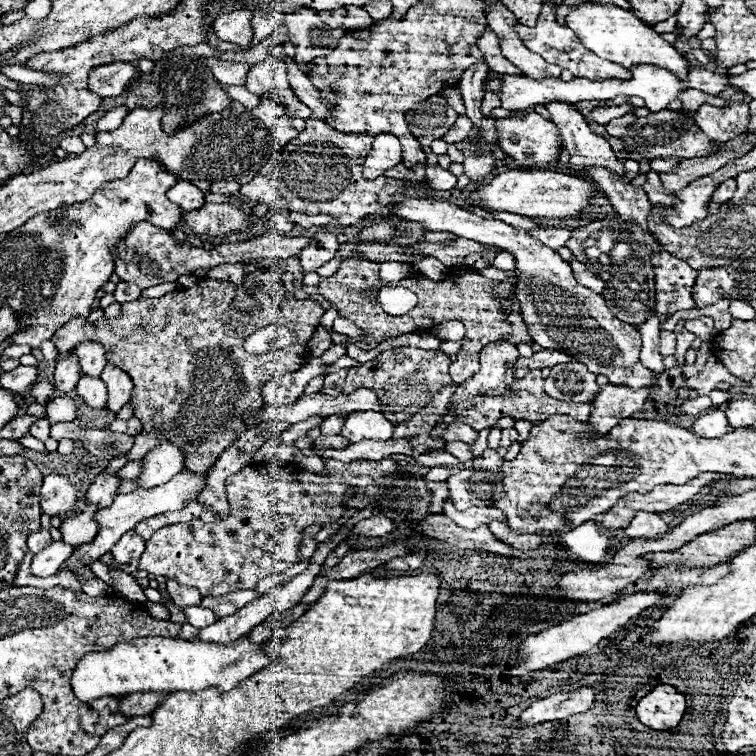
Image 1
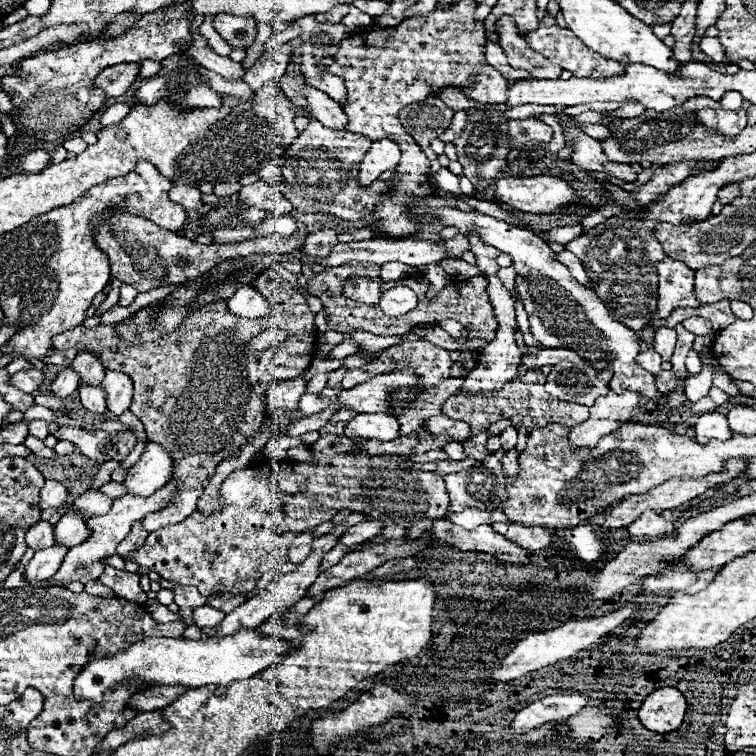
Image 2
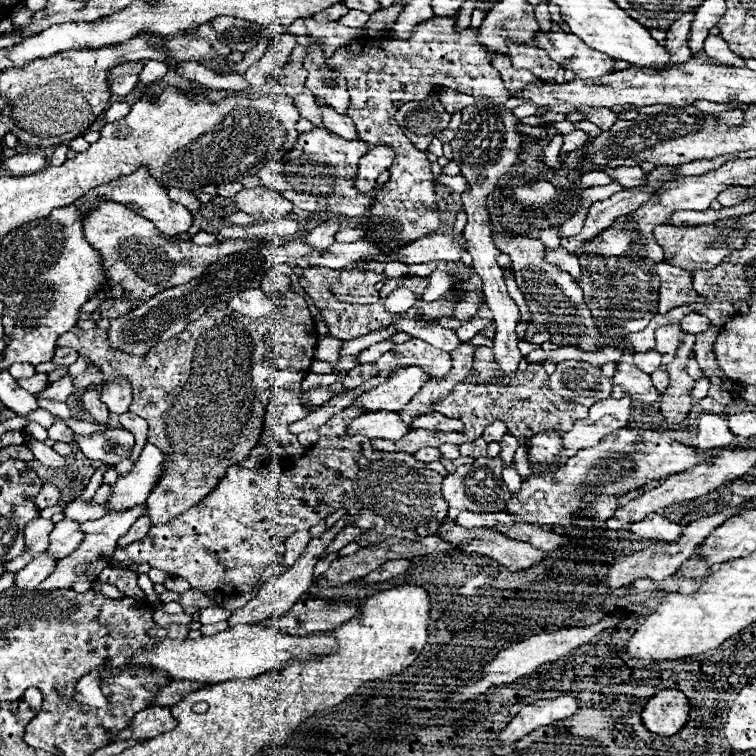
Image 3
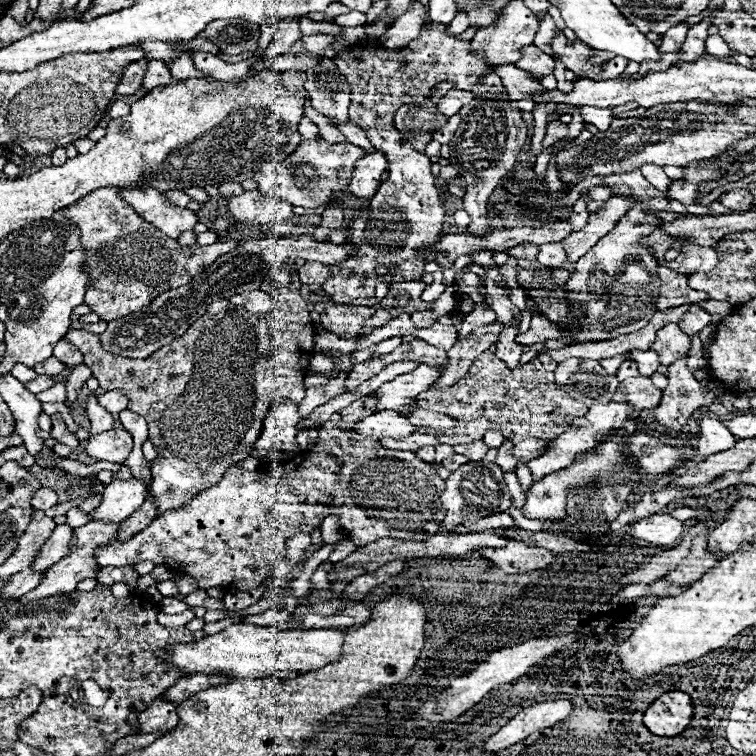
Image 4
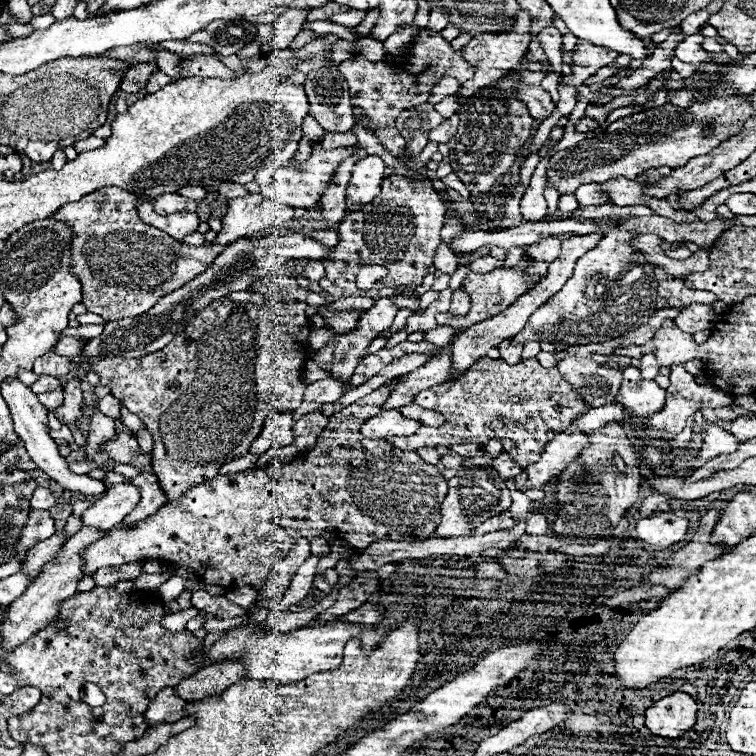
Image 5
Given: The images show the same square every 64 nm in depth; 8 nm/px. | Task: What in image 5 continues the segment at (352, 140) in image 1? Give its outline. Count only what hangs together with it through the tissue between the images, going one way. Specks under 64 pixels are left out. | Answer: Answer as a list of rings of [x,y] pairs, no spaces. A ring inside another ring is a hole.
[[[314,142],[310,158],[306,162],[294,164],[294,160],[290,160],[286,166],[276,166],[276,168],[266,166],[266,168],[258,170],[254,182],[260,184],[260,194],[266,198],[284,202],[284,204],[294,206],[294,208],[316,208],[322,200],[322,194],[326,192],[326,188],[332,182],[332,176],[334,176],[338,162],[342,162],[342,158],[350,158],[350,154],[354,154],[354,150],[358,150],[358,148],[346,146],[346,148],[324,150],[320,142]]]

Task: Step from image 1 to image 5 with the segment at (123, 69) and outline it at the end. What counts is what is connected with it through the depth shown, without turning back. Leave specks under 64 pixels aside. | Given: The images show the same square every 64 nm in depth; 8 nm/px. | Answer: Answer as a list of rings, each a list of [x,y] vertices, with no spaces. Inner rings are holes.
[[[142,62],[142,64],[130,66],[128,72],[126,72],[124,78],[122,78],[120,92],[124,92],[124,94],[134,94],[134,92],[142,90],[154,70],[156,70],[156,64],[154,64],[154,62]]]

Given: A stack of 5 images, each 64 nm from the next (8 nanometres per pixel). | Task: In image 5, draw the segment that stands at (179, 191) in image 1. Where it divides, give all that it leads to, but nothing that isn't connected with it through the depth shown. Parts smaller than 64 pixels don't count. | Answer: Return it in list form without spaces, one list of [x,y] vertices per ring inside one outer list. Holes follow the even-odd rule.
[[[170,192],[170,194],[162,194],[158,198],[154,198],[154,208],[158,214],[174,214],[180,210],[188,210],[188,212],[196,212],[198,204],[186,196],[180,196],[178,192]]]

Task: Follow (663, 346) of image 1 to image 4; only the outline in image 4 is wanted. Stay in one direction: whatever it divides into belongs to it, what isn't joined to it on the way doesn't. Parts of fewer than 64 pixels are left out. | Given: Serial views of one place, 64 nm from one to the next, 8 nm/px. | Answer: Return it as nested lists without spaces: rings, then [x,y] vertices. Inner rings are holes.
[[[668,324],[656,332],[656,342],[652,344],[652,350],[658,352],[660,364],[670,366],[678,358],[690,354],[690,336],[684,334],[676,324]]]

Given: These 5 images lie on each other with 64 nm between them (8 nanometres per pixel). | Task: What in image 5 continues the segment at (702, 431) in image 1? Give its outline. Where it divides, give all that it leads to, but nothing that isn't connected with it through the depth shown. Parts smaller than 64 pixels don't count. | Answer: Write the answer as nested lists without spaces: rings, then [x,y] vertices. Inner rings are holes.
[[[706,422],[706,428],[704,428],[702,436],[704,436],[704,440],[702,440],[702,448],[700,448],[698,456],[704,458],[704,460],[714,458],[718,454],[732,452],[740,444],[730,432],[726,432],[724,428],[720,428],[716,422]]]

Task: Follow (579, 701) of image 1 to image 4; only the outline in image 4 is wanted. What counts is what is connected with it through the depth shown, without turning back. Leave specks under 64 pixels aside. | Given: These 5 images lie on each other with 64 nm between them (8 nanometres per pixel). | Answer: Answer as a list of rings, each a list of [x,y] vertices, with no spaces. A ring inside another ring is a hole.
[[[554,700],[554,702],[538,702],[528,708],[524,708],[520,714],[516,714],[508,724],[504,724],[494,736],[490,736],[484,744],[486,752],[498,752],[512,744],[522,742],[532,732],[550,728],[556,722],[562,722],[572,714],[574,706],[570,700]]]

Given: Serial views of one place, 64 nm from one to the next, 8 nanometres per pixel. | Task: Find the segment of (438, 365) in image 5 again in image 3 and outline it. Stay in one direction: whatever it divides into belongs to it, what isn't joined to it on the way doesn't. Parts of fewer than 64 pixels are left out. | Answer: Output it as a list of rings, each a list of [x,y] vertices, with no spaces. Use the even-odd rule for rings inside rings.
[[[420,366],[400,368],[376,388],[362,392],[352,404],[364,410],[402,410],[426,380],[430,380],[430,376]]]

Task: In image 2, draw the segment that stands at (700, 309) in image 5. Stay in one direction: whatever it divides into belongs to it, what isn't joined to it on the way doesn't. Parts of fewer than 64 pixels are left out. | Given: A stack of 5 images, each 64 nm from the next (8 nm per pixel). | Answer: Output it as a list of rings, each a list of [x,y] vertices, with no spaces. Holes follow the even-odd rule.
[[[688,318],[688,320],[684,320],[682,322],[684,324],[684,328],[688,330],[688,332],[692,332],[692,334],[696,334],[696,336],[710,336],[714,330],[712,330],[712,324],[710,324],[710,320],[706,320],[706,318]]]

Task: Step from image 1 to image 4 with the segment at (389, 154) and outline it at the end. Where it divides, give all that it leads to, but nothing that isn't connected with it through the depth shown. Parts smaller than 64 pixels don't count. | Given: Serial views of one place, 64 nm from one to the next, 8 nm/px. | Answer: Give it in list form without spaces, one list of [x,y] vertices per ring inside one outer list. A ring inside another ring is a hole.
[[[372,152],[366,154],[356,162],[354,176],[350,182],[350,192],[354,192],[358,198],[370,198],[376,194],[380,186],[380,176],[388,170],[388,160],[384,152]]]

